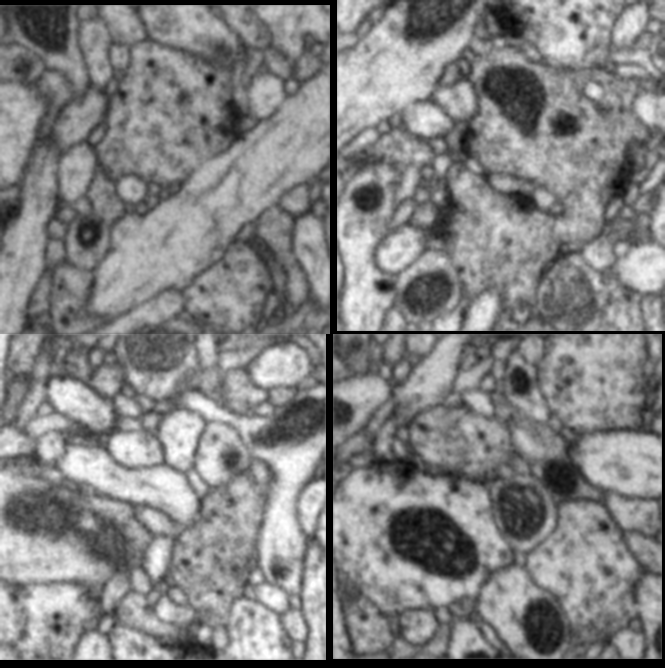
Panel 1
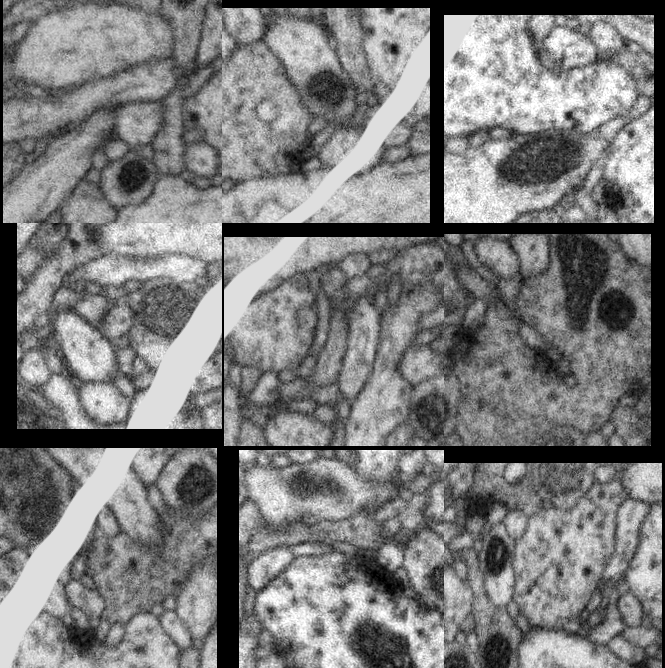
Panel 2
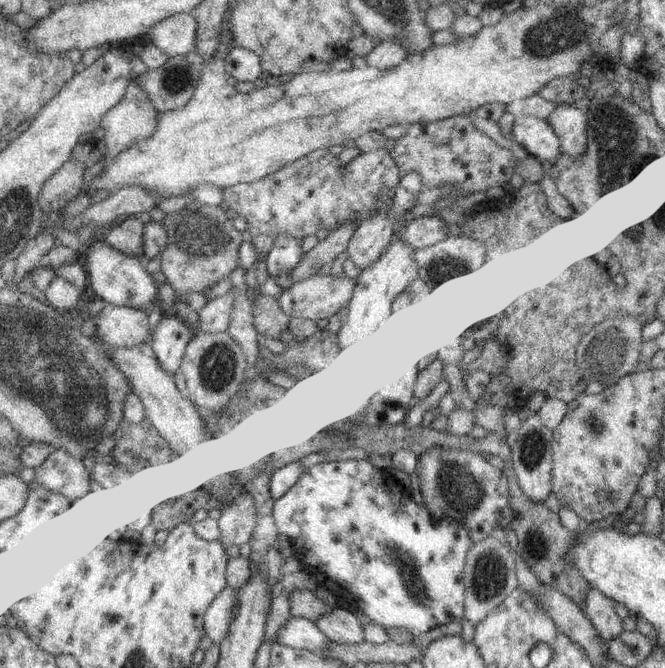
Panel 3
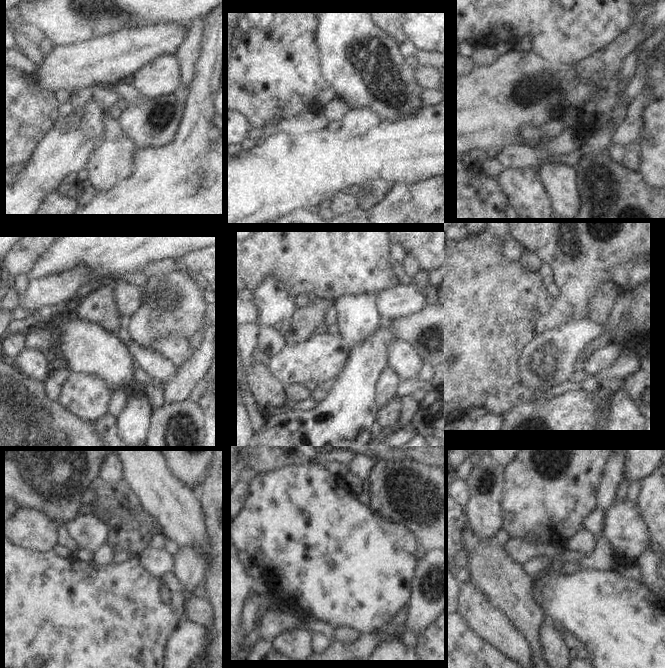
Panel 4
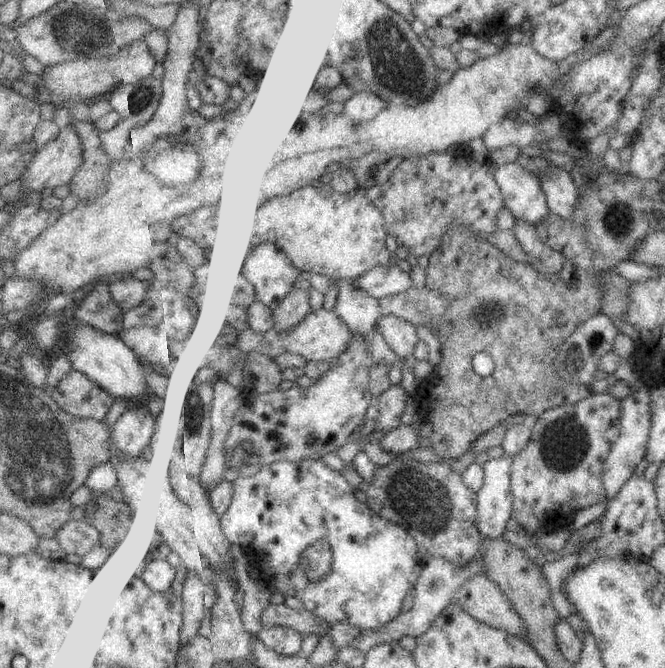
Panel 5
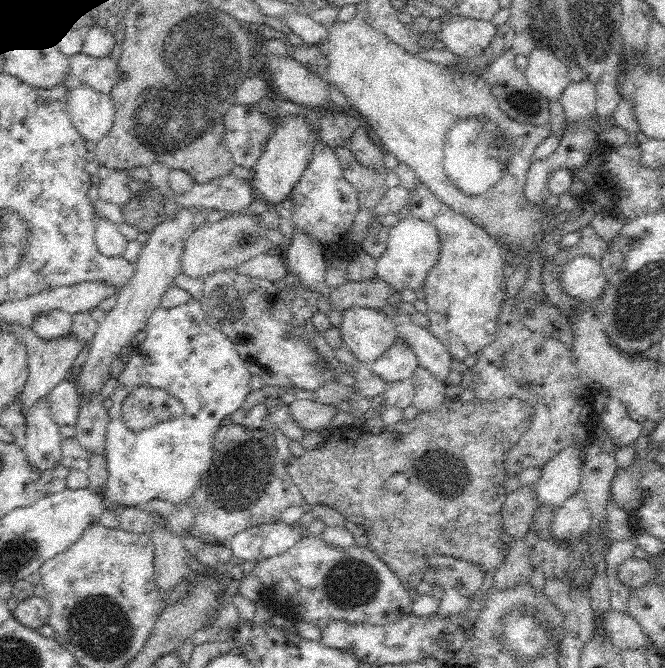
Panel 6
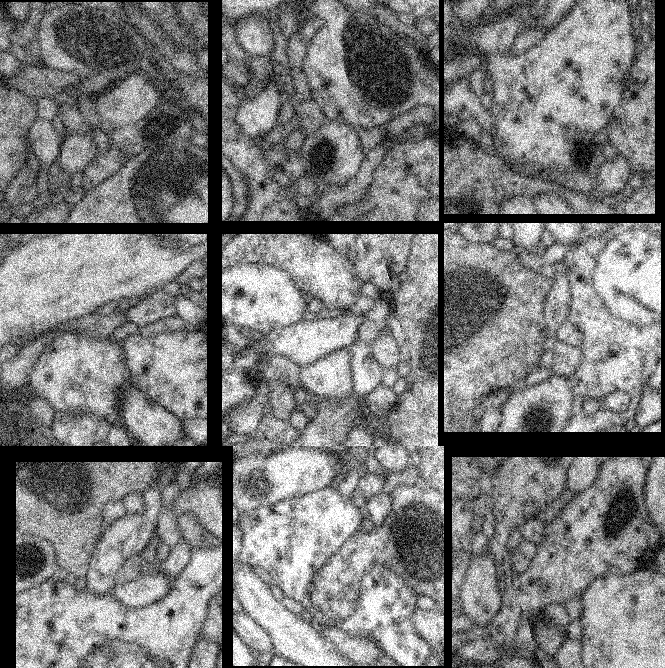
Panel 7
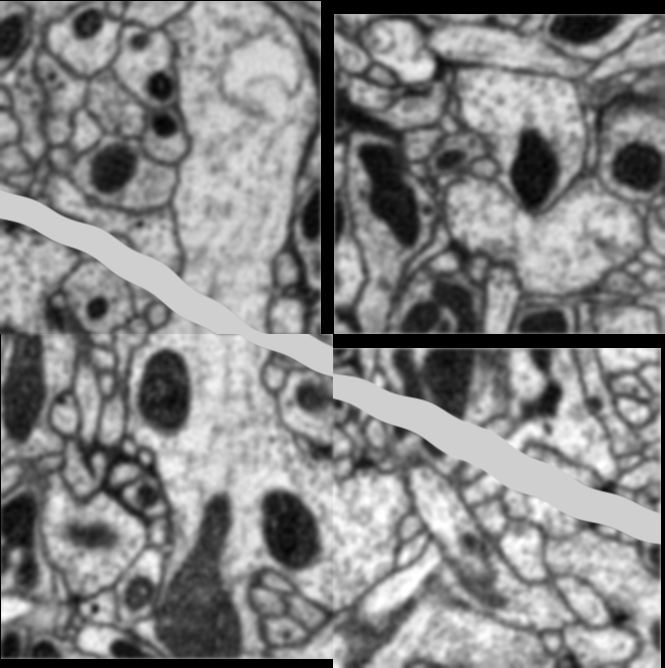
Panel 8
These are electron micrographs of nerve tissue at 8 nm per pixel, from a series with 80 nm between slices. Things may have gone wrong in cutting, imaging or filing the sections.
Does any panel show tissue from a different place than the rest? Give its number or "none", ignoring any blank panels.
8

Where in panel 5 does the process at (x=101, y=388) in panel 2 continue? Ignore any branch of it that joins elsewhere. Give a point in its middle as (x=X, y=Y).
(x=83, y=399)

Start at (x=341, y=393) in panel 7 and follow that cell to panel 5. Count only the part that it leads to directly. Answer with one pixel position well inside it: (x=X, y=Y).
(x=320, y=337)

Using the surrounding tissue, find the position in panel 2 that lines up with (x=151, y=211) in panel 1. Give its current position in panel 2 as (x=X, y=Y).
(x=207, y=191)

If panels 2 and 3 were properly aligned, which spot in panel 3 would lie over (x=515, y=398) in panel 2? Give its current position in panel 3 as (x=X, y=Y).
(x=568, y=298)

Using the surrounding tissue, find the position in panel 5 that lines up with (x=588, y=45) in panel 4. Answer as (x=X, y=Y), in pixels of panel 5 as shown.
(x=582, y=38)

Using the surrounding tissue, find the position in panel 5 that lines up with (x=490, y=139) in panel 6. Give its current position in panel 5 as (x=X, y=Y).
(x=161, y=140)

